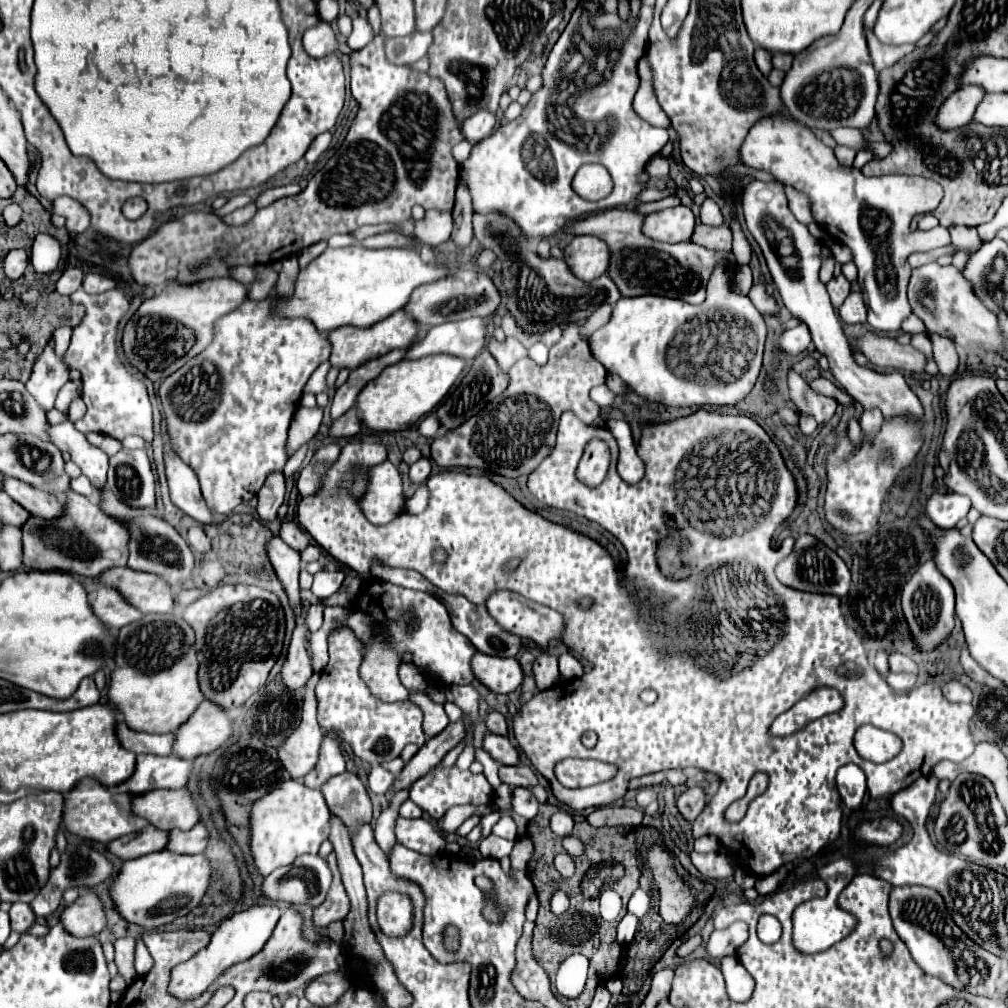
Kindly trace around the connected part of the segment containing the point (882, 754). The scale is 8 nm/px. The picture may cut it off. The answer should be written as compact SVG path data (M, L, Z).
M865 724L854 735L854 747L864 759L882 763L892 759L900 751L902 743L894 733Z

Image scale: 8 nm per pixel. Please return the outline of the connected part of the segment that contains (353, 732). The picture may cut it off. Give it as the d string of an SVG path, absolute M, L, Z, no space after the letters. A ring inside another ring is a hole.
M338 629L330 635L330 661L322 669L316 685L318 723L324 731L332 731L346 741L358 759L370 765L380 765L396 759L408 743L418 747L426 743L422 731L422 709L408 699L386 703L374 697L360 677L360 665L364 659L362 649L362 641L350 629Z

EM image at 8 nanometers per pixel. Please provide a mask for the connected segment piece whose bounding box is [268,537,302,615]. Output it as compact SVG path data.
M274 537L270 543L268 543L268 557L270 557L270 563L274 565L274 571L280 579L280 583L284 585L288 597L290 597L290 603L294 605L296 609L296 615L300 615L302 607L300 607L300 597L298 597L298 571L300 571L300 555L286 547L286 543L280 539L280 537Z

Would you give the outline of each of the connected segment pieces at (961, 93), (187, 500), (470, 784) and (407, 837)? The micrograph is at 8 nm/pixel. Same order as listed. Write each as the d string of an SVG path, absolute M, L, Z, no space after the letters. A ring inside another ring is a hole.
M964 85L958 91L954 91L954 95L950 95L942 105L942 111L938 111L938 117L936 117L938 127L954 129L970 123L984 95L986 91L978 85Z
M164 451L164 461L166 461L166 477L170 485L172 503L198 523L218 525L216 517L206 507L194 471L186 463L182 463L182 459L174 455L174 451Z
M450 767L450 769L432 769L430 773L426 773L422 779L418 779L412 787L410 787L410 799L422 809L426 811L434 821L442 819L446 815L446 811L454 805L484 805L490 803L494 799L494 791L490 787L490 783L486 781L483 773L474 774L470 769L462 771L458 767Z
M400 817L396 823L396 841L424 855L436 855L446 847L446 839L440 833L438 825L428 819Z

